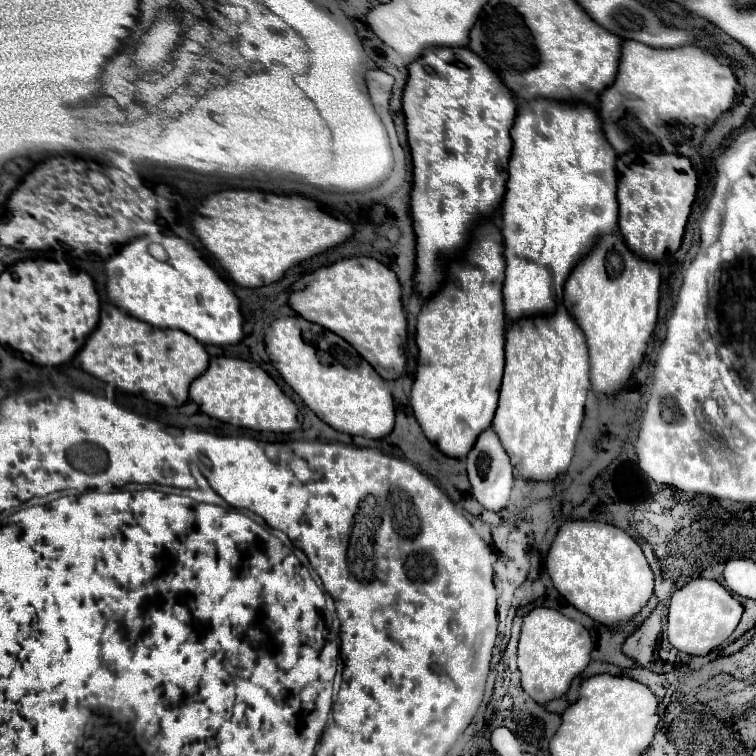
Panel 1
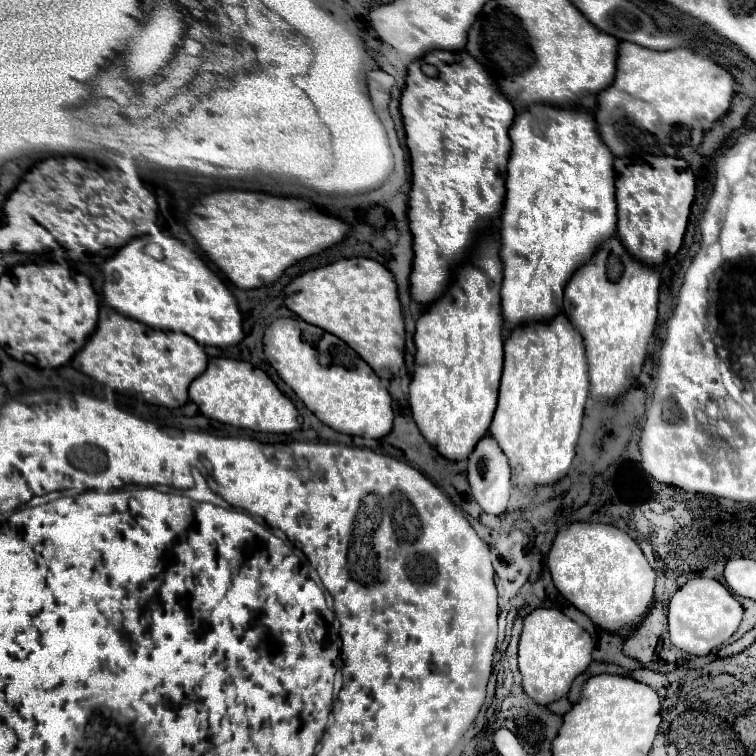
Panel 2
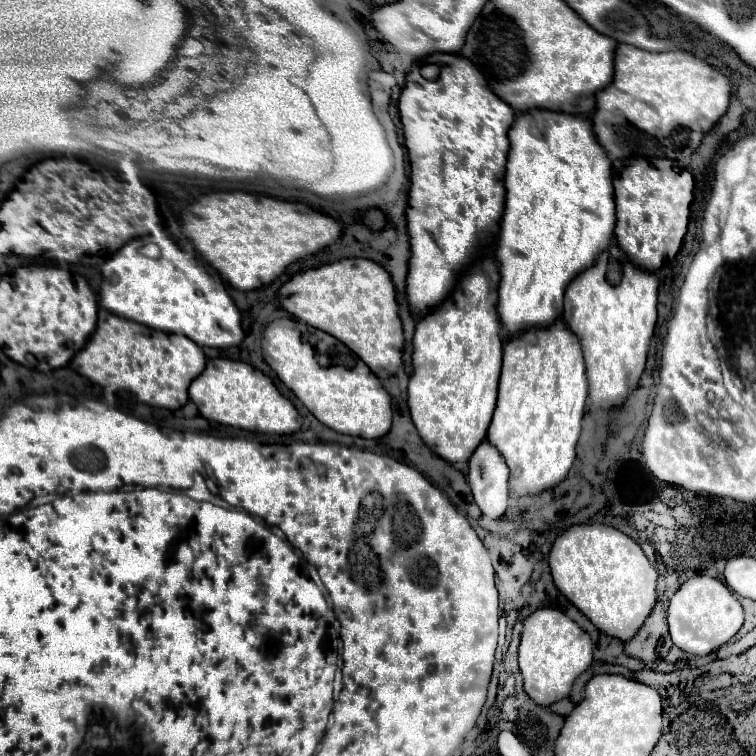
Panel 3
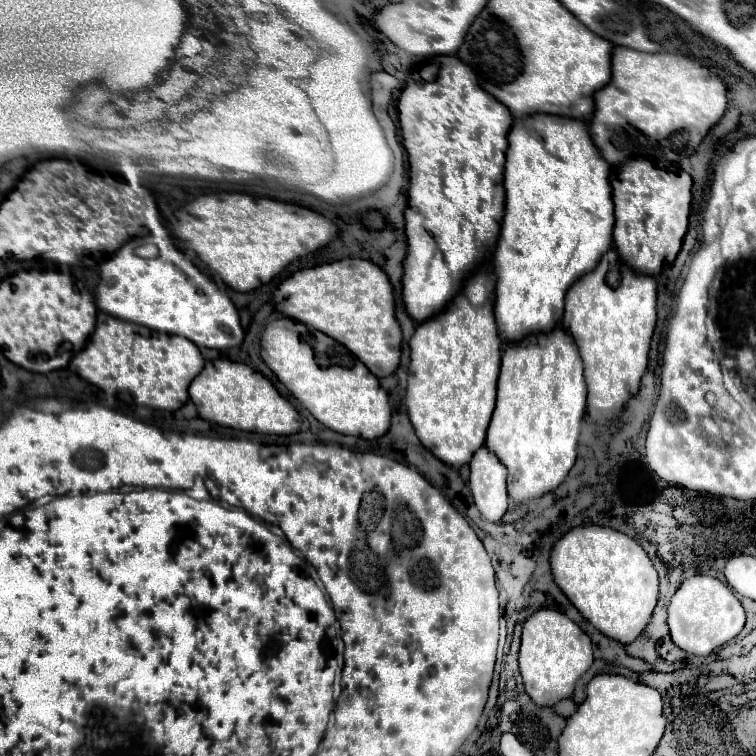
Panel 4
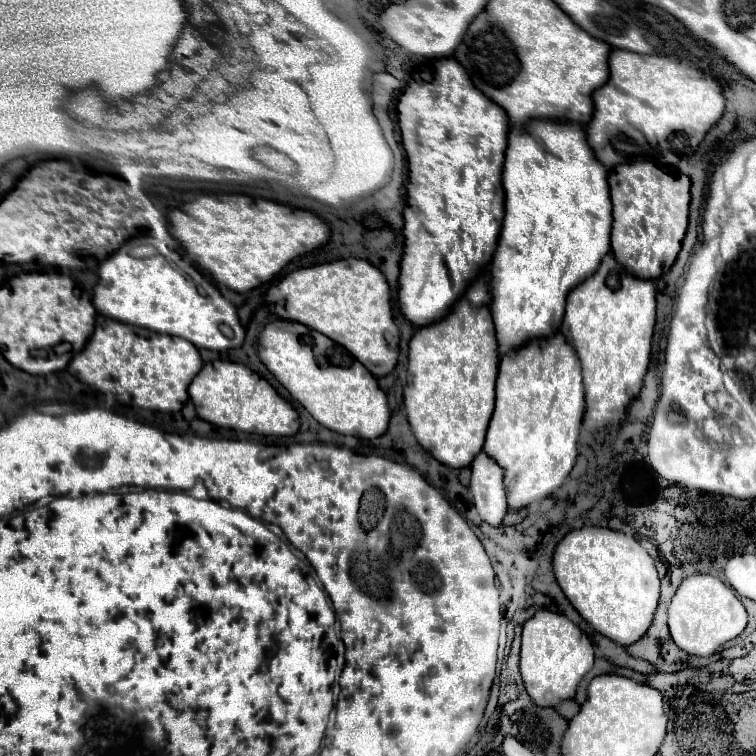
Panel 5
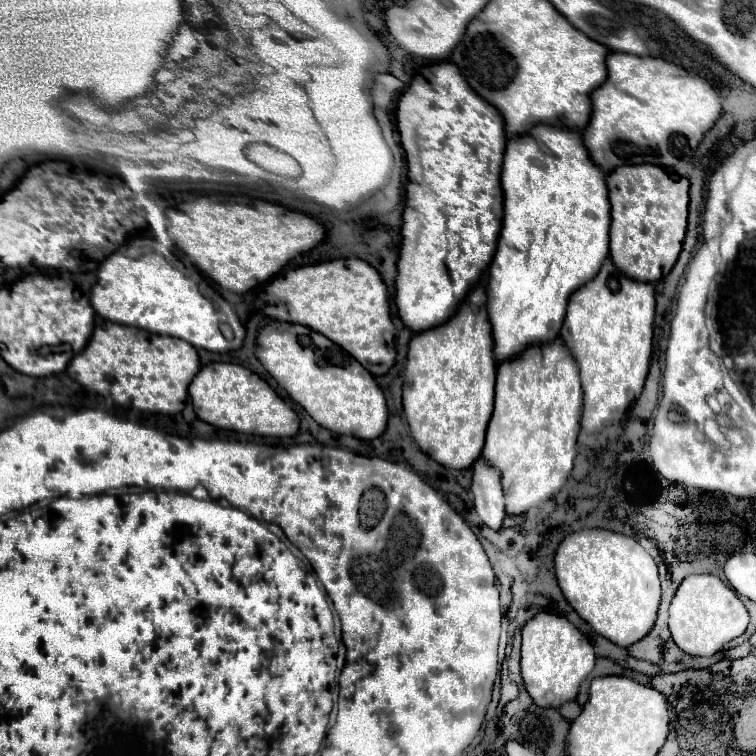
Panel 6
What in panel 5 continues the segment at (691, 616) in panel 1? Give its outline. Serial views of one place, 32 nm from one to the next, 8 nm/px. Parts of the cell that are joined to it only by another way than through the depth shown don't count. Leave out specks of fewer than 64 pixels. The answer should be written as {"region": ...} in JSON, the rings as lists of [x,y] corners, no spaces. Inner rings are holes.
{"region":[[[708,574],[688,576],[676,590],[668,606],[670,636],[678,648],[694,656],[712,656],[728,640],[736,638],[746,628],[746,610],[734,590],[722,580]]]}

